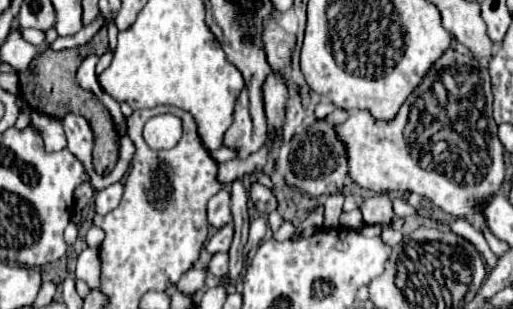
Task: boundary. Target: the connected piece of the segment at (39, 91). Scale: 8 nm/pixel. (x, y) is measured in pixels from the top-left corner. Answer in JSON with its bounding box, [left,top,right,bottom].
[18,27,118,175]

